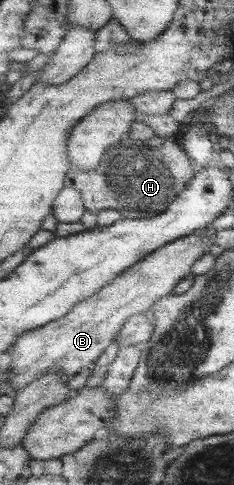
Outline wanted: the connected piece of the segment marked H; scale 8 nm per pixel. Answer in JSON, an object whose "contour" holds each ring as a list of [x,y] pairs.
{"contour":[[[159,135],[144,140],[125,137],[110,147],[97,169],[85,171],[74,167],[69,172],[66,187],[82,191],[87,211],[94,215],[117,209],[127,218],[151,219],[169,210],[196,178],[199,169],[183,147],[182,140],[165,139]]]}

